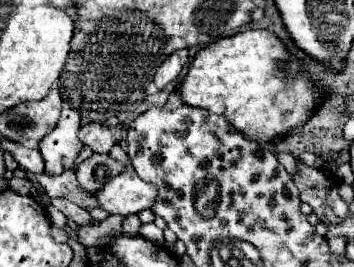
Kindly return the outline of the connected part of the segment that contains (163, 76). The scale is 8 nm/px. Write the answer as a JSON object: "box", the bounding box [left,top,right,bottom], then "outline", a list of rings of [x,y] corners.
{"box":[154,50,188,90],"outline":[[[178,50],[172,56],[168,56],[166,62],[158,68],[158,72],[154,76],[156,86],[162,90],[168,82],[172,82],[182,72],[182,66],[186,64],[186,60],[188,60],[188,50]]]}

